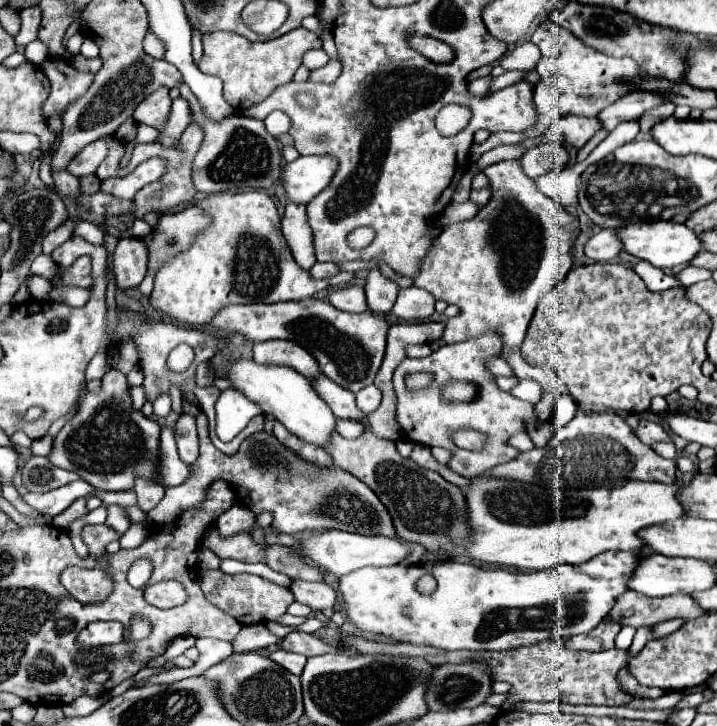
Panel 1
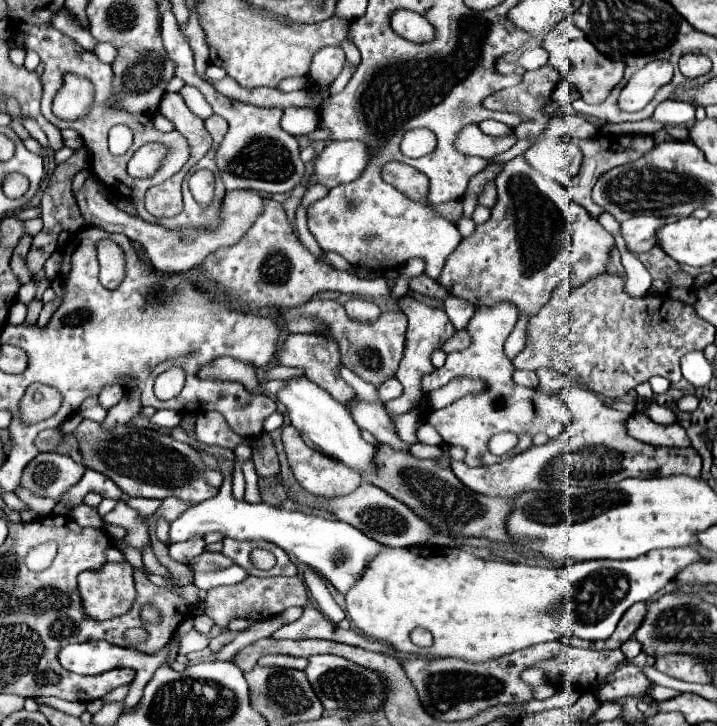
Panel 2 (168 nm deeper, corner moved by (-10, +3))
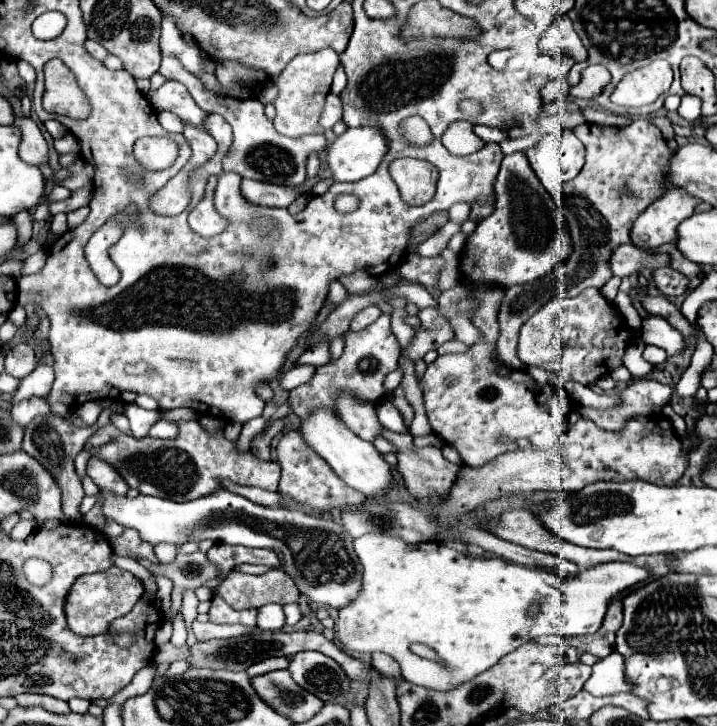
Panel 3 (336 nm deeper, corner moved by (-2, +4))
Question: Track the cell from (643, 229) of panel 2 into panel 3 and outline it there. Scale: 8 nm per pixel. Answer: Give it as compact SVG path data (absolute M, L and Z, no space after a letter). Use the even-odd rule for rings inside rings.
M682 187L666 189L666 193L634 221L632 243L644 249L656 249L678 239L678 223L694 215L698 203L700 199L694 199L688 191L682 191Z

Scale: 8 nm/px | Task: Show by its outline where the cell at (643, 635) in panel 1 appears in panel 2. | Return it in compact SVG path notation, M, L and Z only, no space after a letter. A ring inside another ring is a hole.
M640 652L630 664L616 670L604 686L600 686L594 694L598 700L614 700L614 698L626 698L626 696L646 696L646 692L654 686L650 678L646 678L644 668L650 664L650 656L646 652Z

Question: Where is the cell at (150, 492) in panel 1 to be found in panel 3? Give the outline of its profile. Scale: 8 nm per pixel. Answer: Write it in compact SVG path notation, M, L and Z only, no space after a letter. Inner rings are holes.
M156 545L156 557L162 565L168 565L168 563L174 563L176 559L176 547L174 545Z

